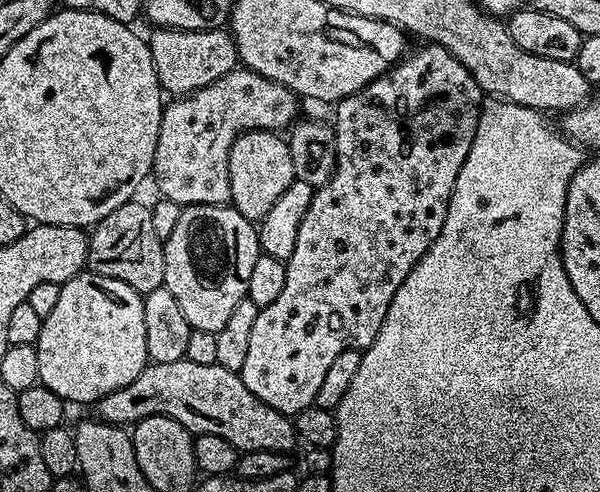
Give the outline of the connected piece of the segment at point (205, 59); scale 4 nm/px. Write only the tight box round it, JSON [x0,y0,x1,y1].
[147,27,238,97]

